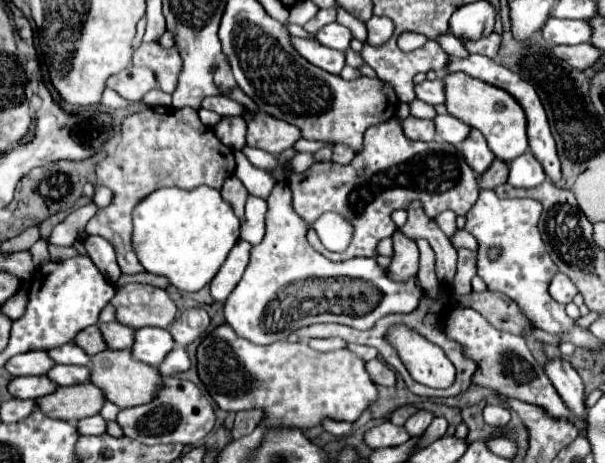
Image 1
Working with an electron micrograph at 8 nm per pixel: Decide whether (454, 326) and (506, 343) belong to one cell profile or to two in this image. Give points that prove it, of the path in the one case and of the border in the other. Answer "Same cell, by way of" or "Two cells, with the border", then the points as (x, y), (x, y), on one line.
Same cell, by way of (454, 328), (484, 348)

